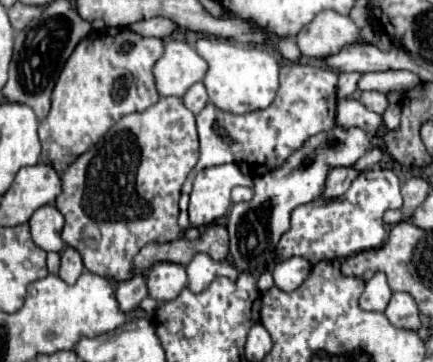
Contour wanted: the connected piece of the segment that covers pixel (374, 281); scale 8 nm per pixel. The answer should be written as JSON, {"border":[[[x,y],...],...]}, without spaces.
{"border":[[[377,272],[367,284],[365,290],[359,298],[359,308],[361,310],[375,310],[375,312],[383,312],[387,302],[391,298],[391,290],[387,286],[387,278],[383,272]]]}

